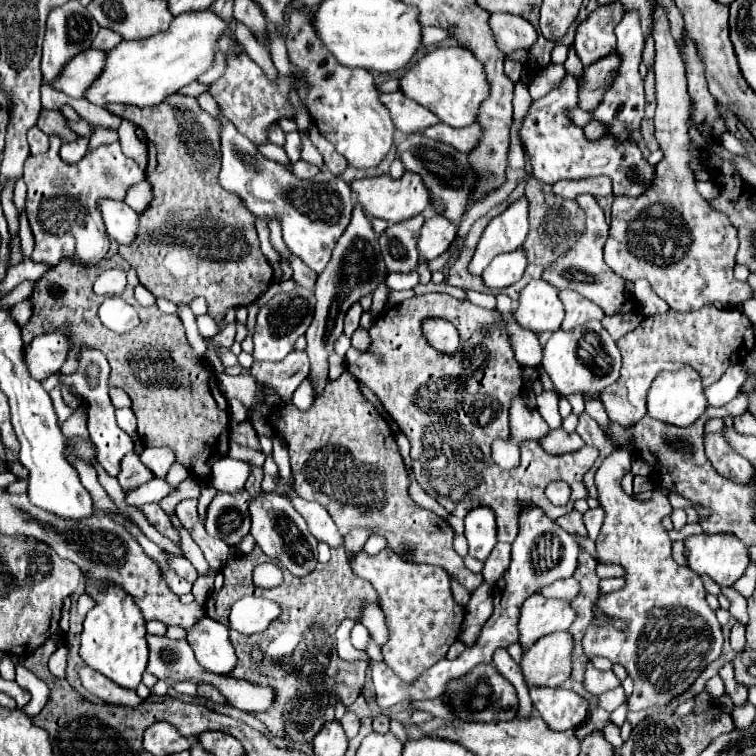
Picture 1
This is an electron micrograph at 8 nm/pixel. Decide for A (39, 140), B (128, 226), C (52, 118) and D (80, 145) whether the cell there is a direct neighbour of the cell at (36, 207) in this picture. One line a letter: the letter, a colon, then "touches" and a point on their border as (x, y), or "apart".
A: touches (43, 152)
B: touches (100, 213)
C: touches (58, 136)
D: touches (67, 162)

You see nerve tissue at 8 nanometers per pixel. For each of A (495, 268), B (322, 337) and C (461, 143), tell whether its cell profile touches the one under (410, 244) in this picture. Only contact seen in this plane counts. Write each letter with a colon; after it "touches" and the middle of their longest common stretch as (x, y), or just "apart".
A: apart
B: touches (382, 255)
C: apart

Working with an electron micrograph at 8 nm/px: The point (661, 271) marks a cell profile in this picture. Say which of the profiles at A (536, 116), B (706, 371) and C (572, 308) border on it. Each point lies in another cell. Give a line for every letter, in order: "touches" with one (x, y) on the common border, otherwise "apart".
A: touches (642, 191)
B: touches (689, 311)
C: apart

